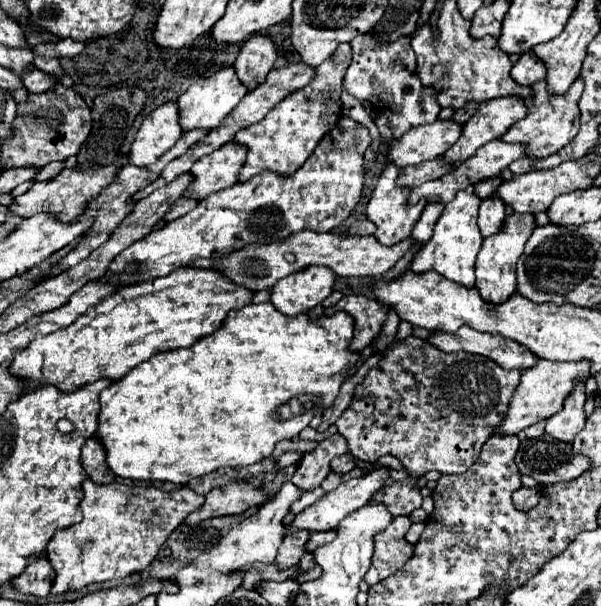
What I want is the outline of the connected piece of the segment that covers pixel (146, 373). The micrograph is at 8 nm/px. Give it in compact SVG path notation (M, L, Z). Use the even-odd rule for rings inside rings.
M250 303L250 305L244 305L242 309L230 311L230 315L224 319L220 329L198 339L192 347L152 355L152 359L140 363L126 377L122 377L120 381L114 381L110 387L106 387L100 393L100 415L98 415L100 425L98 425L98 433L94 433L94 437L98 437L98 441L106 449L106 465L110 467L110 471L116 473L116 477L122 477L122 479L170 481L176 485L186 485L188 481L198 479L206 473L212 473L220 467L226 467L226 465L248 467L252 463L258 463L258 461L270 457L270 453L278 441L298 437L298 433L304 427L308 427L308 423L312 421L312 417L316 413L324 413L334 403L338 389L344 383L346 373L350 371L350 367L356 365L356 361L360 357L360 355L350 355L350 351L346 351L346 347L350 345L350 339L352 339L352 331L354 331L354 319L350 319L350 315L346 315L342 311L332 317L320 317L318 321L310 321L306 315L298 315L298 317L290 319L290 317L282 315L280 311L276 311L272 303L260 303L260 305Z

